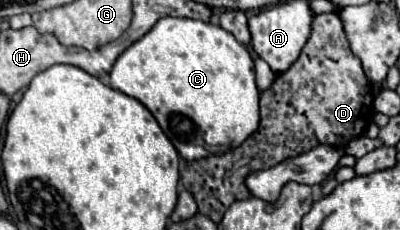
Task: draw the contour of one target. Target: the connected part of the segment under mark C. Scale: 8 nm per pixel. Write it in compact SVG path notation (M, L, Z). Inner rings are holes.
M160 18L148 34L118 56L110 86L140 100L188 162L204 158L206 144L240 146L260 122L252 56L224 28L202 20Z

